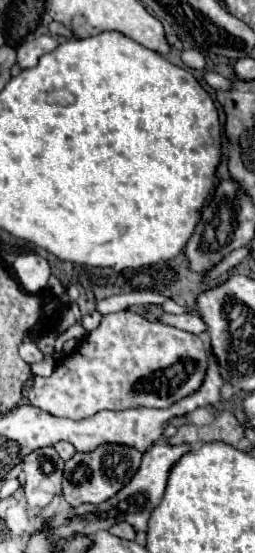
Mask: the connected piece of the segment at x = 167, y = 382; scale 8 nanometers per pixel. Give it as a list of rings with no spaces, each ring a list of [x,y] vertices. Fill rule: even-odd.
[[[116,312],[102,318],[100,326],[80,342],[78,350],[70,356],[62,358],[50,378],[34,378],[34,386],[28,392],[32,406],[40,410],[70,418],[84,420],[94,416],[100,410],[128,410],[128,408],[168,408],[172,402],[196,392],[206,376],[208,354],[202,340],[196,334],[188,334],[184,330],[176,330],[174,326],[162,324],[158,320],[146,320],[136,312]]]

